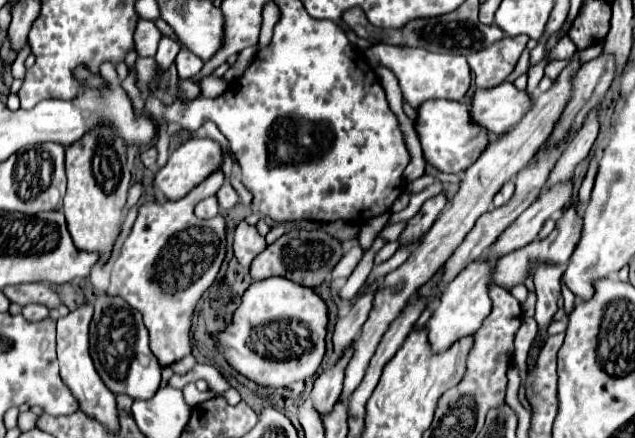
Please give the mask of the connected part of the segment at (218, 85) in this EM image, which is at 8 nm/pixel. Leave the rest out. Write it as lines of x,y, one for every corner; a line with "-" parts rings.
208,76
199,81
201,94
207,98
220,96
228,89
229,82
224,77

